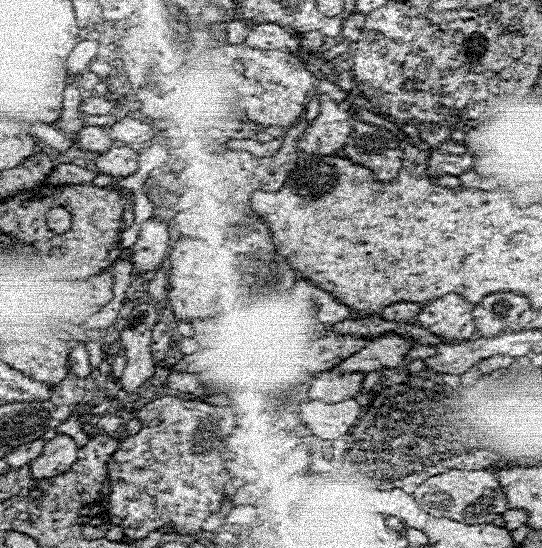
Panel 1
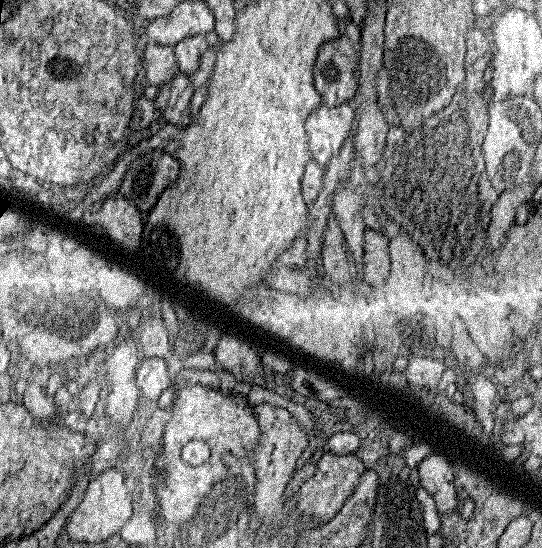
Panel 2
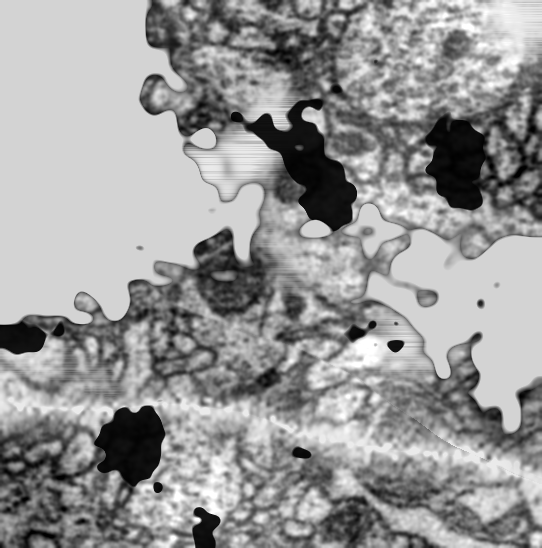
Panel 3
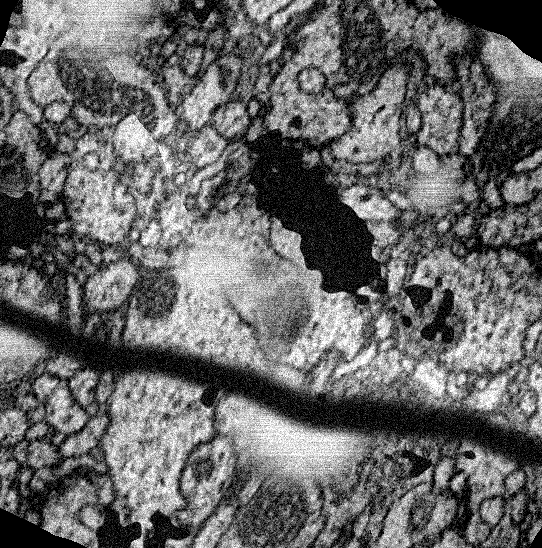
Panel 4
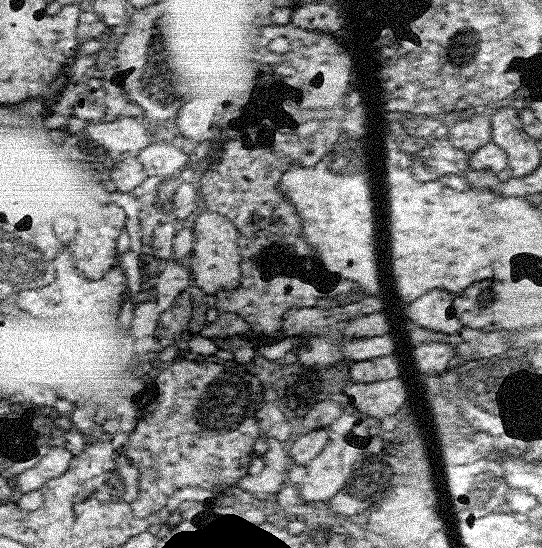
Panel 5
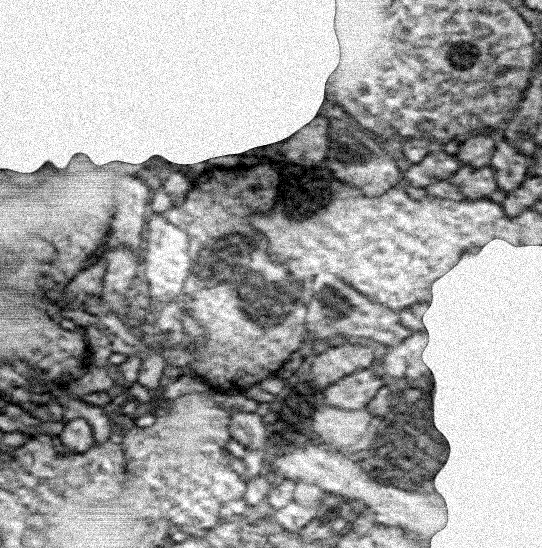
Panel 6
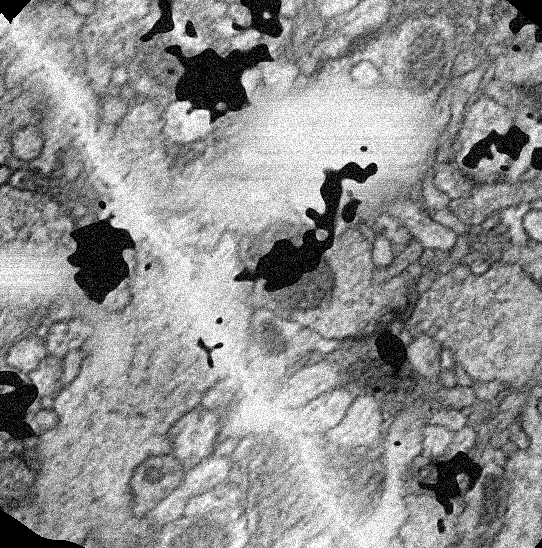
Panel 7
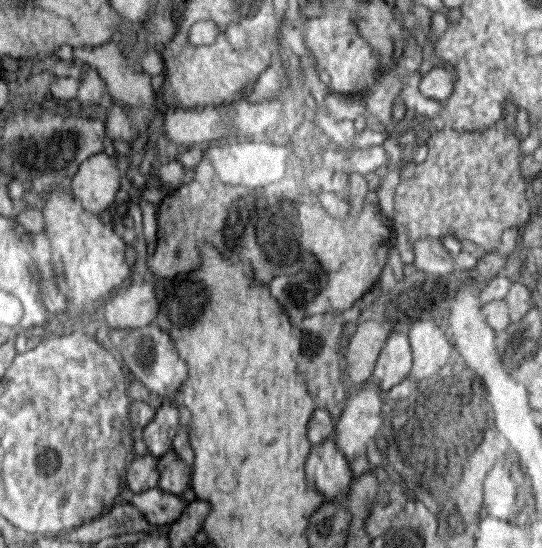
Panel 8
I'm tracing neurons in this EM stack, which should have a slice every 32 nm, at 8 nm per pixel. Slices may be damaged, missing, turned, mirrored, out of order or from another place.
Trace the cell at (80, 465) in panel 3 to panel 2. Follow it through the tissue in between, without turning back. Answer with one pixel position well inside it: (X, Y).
(436, 474)

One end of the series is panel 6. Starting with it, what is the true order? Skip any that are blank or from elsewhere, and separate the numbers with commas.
6, 8, 7, 3, 1, 2, 4, 5

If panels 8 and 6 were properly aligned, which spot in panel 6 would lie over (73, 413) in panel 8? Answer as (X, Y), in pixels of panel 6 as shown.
(415, 82)

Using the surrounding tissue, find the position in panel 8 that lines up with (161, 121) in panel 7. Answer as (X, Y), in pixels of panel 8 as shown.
(76, 200)

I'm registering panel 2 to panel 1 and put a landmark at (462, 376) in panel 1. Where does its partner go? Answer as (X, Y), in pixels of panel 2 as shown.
(391, 124)

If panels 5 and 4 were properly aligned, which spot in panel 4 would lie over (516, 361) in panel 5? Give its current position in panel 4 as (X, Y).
(245, 522)

